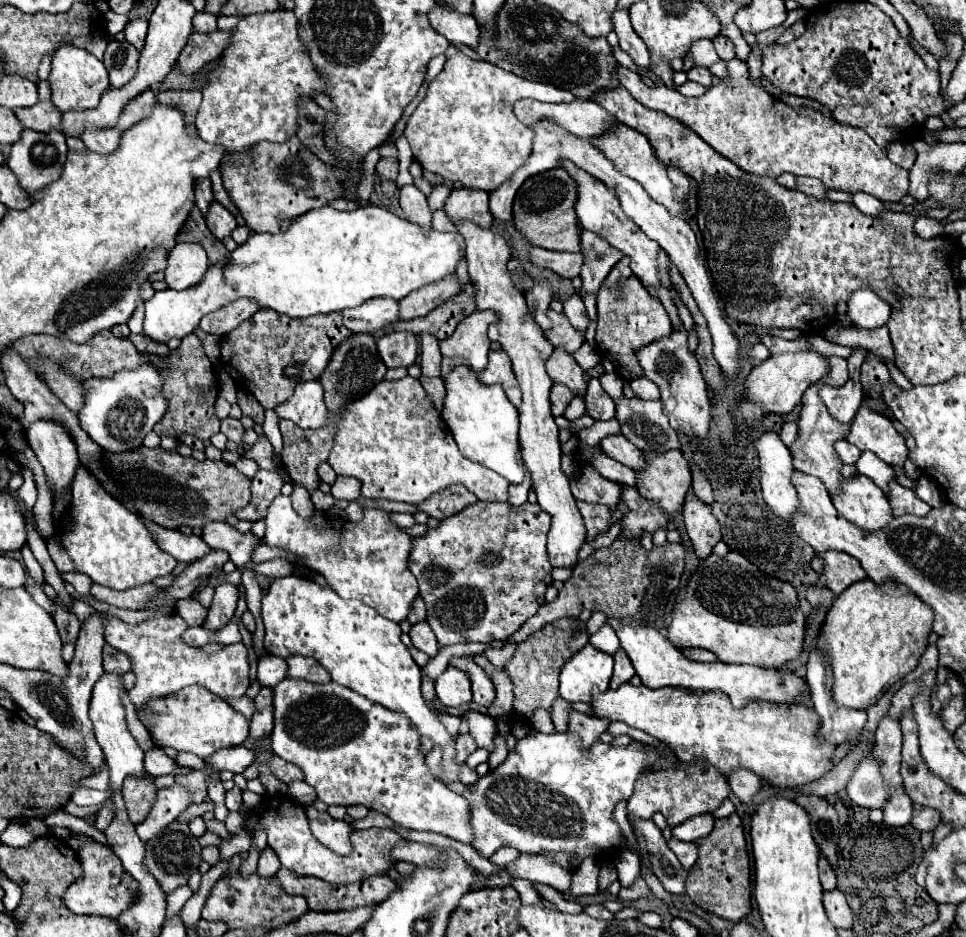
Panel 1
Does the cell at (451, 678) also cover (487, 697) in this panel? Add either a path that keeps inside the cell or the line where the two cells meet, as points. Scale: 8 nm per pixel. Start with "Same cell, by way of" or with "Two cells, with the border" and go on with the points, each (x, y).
Two cells, with the border (450, 666), (456, 669), (461, 669), (461, 672), (465, 672), (465, 674), (469, 677), (471, 683), (471, 690), (473, 693), (473, 701)

